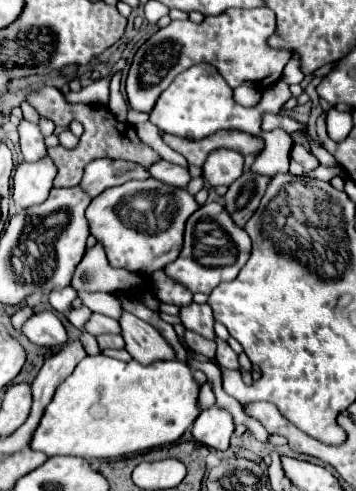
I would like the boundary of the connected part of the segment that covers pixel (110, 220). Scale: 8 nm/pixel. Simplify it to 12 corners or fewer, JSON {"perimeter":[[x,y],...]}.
{"perimeter":[[157,178],[91,200],[113,268],[153,274],[179,256],[199,204]]}

